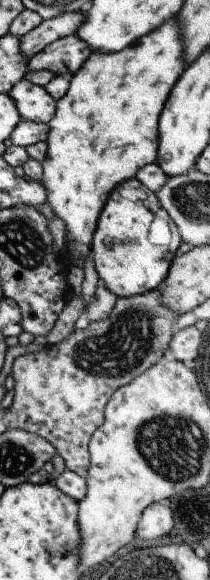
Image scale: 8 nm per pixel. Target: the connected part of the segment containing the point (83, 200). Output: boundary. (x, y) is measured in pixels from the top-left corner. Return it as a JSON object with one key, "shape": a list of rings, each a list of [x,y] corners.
{"shape":[[[173,17],[163,22],[157,30],[145,34],[145,38],[139,38],[135,46],[127,46],[121,52],[109,54],[93,51],[68,79],[65,94],[55,103],[55,112],[47,123],[50,129],[45,140],[46,157],[40,162],[42,175],[39,182],[45,187],[46,203],[51,206],[54,216],[64,222],[65,246],[67,238],[71,238],[67,251],[72,260],[81,258],[84,262],[84,258],[89,256],[92,234],[109,193],[133,179],[142,166],[155,163],[159,112],[187,65],[183,60],[179,34],[178,20]]]}

